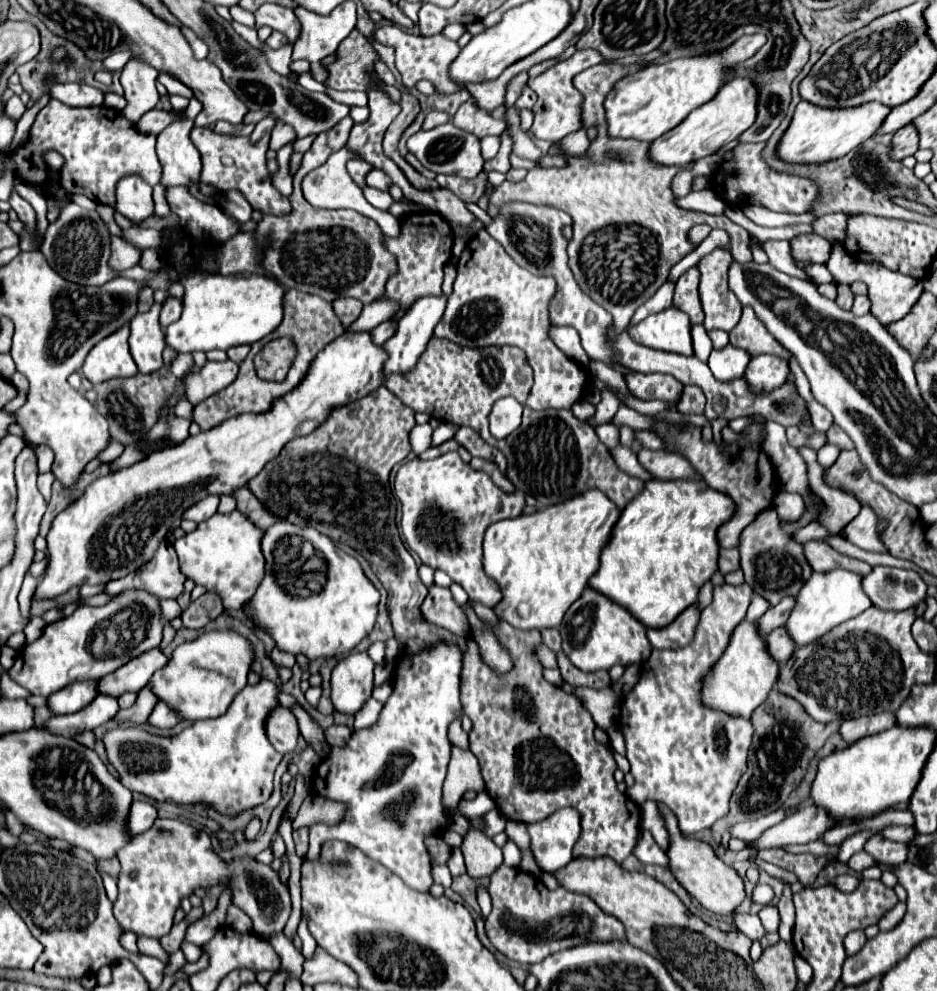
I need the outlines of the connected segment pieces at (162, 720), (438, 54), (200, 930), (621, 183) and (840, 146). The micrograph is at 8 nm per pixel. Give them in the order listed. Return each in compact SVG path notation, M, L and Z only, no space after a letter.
M158 702L152 710L152 714L148 716L148 724L154 728L168 730L168 728L174 728L178 722L176 722L176 714L172 714L172 710L168 710L168 706Z
M396 24L378 26L372 34L372 40L380 42L380 44L386 44L386 46L398 46L398 63L395 66L406 86L414 86L416 82L426 78L426 80L434 82L438 92L444 92L444 94L456 92L456 86L452 86L448 82L448 62L452 62L452 58L456 58L456 52L460 52L460 46L456 42L448 40L442 34L430 36L430 38L414 36L414 34L408 34L408 32L400 30Z
M226 890L226 892L220 894L220 902L218 902L216 910L210 916L204 916L198 922L188 926L184 942L192 942L192 944L198 944L198 946L204 946L216 934L216 930L222 926L222 918L226 916L226 908L228 906L230 906L230 902L228 902L228 890Z
M602 62L573 78L573 85L583 95L582 130L596 128L596 138L584 156L568 156L564 168L532 168L520 182L502 182L490 196L488 214L494 218L500 206L512 202L526 202L536 206L550 206L564 210L572 216L574 238L568 244L570 270L578 286L602 308L606 308L616 324L616 332L622 332L632 320L638 306L642 306L668 278L670 268L680 262L692 244L686 232L700 222L712 228L724 228L730 232L730 252L738 262L750 262L750 236L748 232L726 218L724 214L706 214L698 210L684 210L676 204L672 192L672 178L682 168L656 166L648 158L650 144L646 142L616 142L608 138L604 126L604 98L612 90L614 82L638 72L642 62L632 66L620 66L614 62Z
M802 100L794 110L790 126L786 128L784 136L778 142L776 156L790 164L822 164L844 158L848 152L858 148L880 128L880 122L888 116L888 112L890 108L878 102L868 102L856 108L830 110L812 106L810 102Z

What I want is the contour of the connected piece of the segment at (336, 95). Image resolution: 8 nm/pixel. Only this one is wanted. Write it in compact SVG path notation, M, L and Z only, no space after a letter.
M326 88L326 94L332 98L332 100L338 100L338 102L344 102L348 106L366 106L368 98L366 98L366 92L340 92L340 90L334 90L334 88Z

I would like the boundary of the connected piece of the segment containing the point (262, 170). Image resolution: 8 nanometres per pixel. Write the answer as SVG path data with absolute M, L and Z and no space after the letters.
M274 114L260 120L249 136L224 136L216 134L212 128L198 128L194 126L190 130L190 138L194 146L198 148L204 170L202 170L202 182L216 186L218 190L228 188L240 188L242 194L248 198L252 208L258 208L262 214L286 214L290 208L290 202L286 196L282 196L270 182L270 172L267 169L266 153L269 149L270 134L274 126Z

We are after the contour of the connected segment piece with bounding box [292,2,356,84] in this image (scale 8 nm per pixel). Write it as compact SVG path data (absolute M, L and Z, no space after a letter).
M344 2L344 4L336 6L336 8L330 12L328 18L324 18L324 16L320 16L320 14L314 14L314 12L306 10L306 8L296 8L294 14L298 16L298 20L300 20L300 24L302 24L302 34L300 34L300 38L296 40L296 44L294 44L292 60L300 60L300 58L308 60L311 65L310 72L313 78L324 84L328 74L326 69L321 65L320 58L332 54L332 52L338 48L338 44L354 30L354 26L356 26L356 4L354 4L354 2Z

